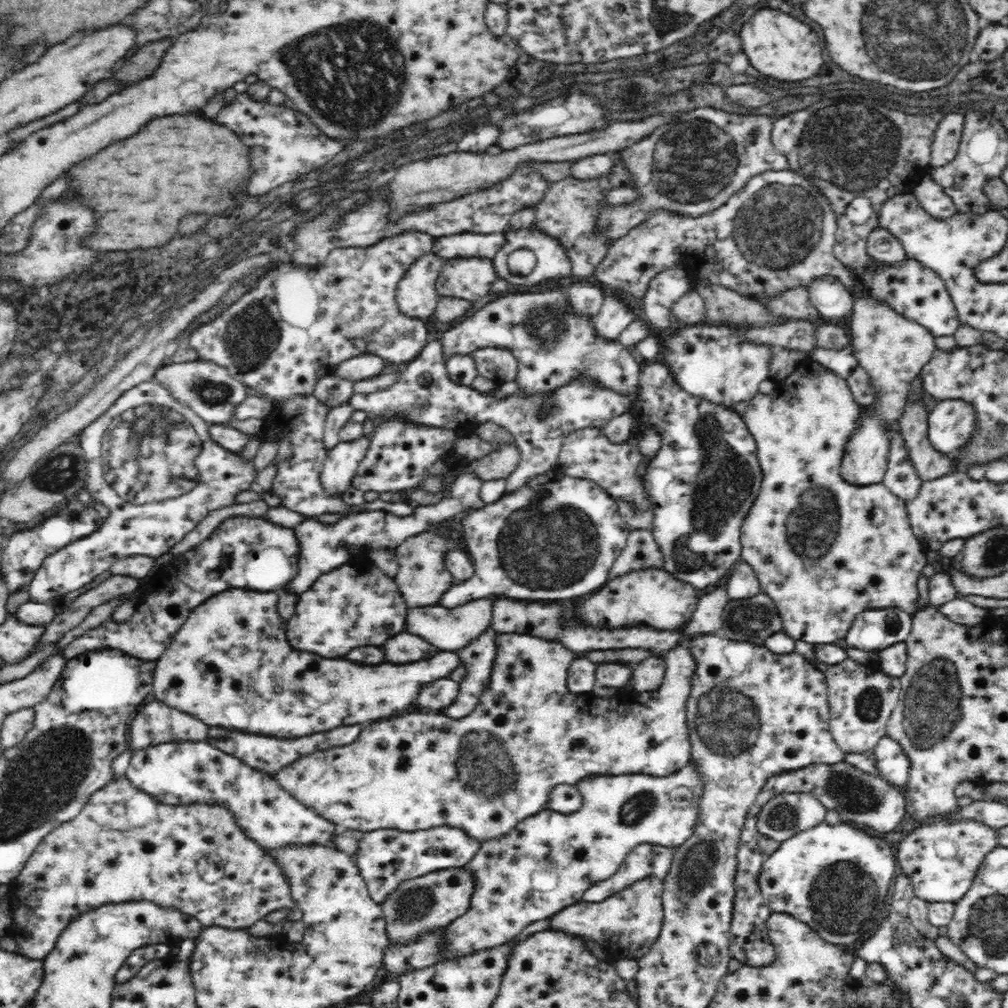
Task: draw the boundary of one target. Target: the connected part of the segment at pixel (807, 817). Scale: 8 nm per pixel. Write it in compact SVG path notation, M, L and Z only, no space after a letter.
M782 793L761 808L757 829L760 835L782 843L824 822L826 814L830 814L827 808L810 793Z

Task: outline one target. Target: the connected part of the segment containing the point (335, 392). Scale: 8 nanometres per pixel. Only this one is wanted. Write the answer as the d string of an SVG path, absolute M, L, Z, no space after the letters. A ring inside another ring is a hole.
M326 374L318 379L313 395L326 407L334 408L348 402L354 392L354 383L336 374Z

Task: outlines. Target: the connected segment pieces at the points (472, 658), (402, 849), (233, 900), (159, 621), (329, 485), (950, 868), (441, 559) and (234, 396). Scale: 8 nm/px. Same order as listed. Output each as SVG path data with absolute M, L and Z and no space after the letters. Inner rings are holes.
M492 627L480 636L473 638L463 649L457 650L461 664L466 668L465 679L461 685L457 700L449 707L441 709L424 709L412 706L406 712L436 712L444 713L448 718L462 718L468 716L486 692L491 675L492 664L496 658L496 632Z
M436 827L416 832L401 832L394 829L379 829L362 833L341 829L333 838L333 846L352 857L359 868L359 875L366 883L369 895L379 905L386 900L402 880L424 876L438 869L462 868L474 858L481 843L471 839L456 827Z
M126 778L114 779L108 782L104 788L100 788L90 794L90 800L87 800L82 810L72 820L57 824L50 834L46 834L42 838L42 842L36 846L30 859L23 865L18 876L9 883L8 899L17 903L16 909L12 912L12 924L8 930L8 935L13 939L15 938L18 943L19 950L16 954L22 955L26 959L44 960L48 953L54 950L56 940L58 940L62 930L76 916L82 916L82 913L88 912L92 908L98 908L102 904L118 904L118 902L128 900L152 900L160 905L172 905L173 908L181 909L181 912L188 913L196 920L199 920L203 928L218 925L222 928L232 929L248 929L255 922L262 920L264 916L270 914L270 912L280 910L280 908L288 908L289 911L294 910L296 903L294 903L294 899L290 895L290 883L288 883L284 871L278 866L272 855L266 854L266 851L262 850L262 847L254 840L246 840L246 836L242 836L242 832L242 828L238 828L238 825L234 824L234 816L230 816L230 812L226 812L226 807L219 806L219 804L190 803L169 805L156 801L151 794L136 788ZM208 852L220 856L220 860L222 860L224 872L222 872L222 878L218 882L204 882L204 879L196 871L198 860L202 860Z
M232 516L224 519L217 528L197 546L177 555L162 568L161 581L156 583L143 582L143 591L137 598L134 614L130 620L118 623L107 621L97 628L88 630L83 636L75 638L72 643L67 644L62 650L65 659L71 659L88 651L100 651L110 649L122 651L123 654L134 654L134 658L142 660L158 660L162 652L170 646L171 639L179 632L184 622L189 618L189 614L199 605L225 592L230 588L244 588L254 591L284 591L298 576L298 560L302 554L300 540L296 538L295 529L288 529L274 525L262 517L239 517Z
M363 434L353 441L340 441L328 451L320 472L320 483L326 494L340 496L348 490L369 444Z
M946 820L922 824L912 830L896 850L898 866L914 889L915 896L931 902L958 902L972 886L985 856L997 846L998 829L988 824L962 822L946 824Z
M429 531L410 536L397 546L396 560L399 568L394 580L408 608L438 605L441 597L455 583L452 574L446 569L446 554L462 549L460 542L456 545L454 541Z
M204 359L162 365L153 380L163 384L178 402L191 408L208 424L224 424L232 420L235 408L248 396L248 387L238 382L224 366Z

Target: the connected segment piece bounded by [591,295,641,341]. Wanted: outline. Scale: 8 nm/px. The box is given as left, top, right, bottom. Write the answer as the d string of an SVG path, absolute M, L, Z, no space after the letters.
M605 296L600 312L591 318L594 323L594 334L604 339L616 341L620 333L641 317L641 312L634 312L620 297Z

